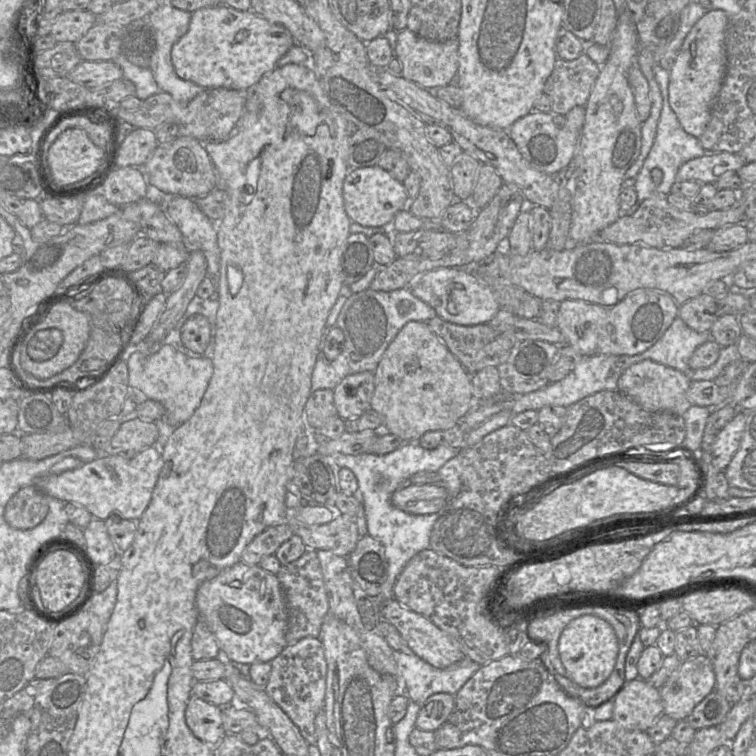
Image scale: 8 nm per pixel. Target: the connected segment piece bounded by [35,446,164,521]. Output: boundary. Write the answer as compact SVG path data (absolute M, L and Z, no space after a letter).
M159 446L145 448L136 454L99 455L94 461L77 469L61 474L47 474L35 486L40 488L46 496L84 507L93 518L105 521L111 515L121 515L126 520L138 521L151 501L163 464Z

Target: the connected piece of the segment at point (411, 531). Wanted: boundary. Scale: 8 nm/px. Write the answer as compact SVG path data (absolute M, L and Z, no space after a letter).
M442 440L434 449L423 448L418 442L403 443L396 450L384 454L377 455L373 453L364 453L359 455L345 455L342 453L333 453L331 458L340 466L350 469L357 478L358 495L360 503L363 504L366 516L368 534L380 542L385 549L385 557L388 562L388 576L383 584L383 588L378 595L383 601L387 601L393 597L393 588L395 582L409 560L424 549L430 548L430 535L435 522L440 517L440 512L433 514L409 514L396 507L391 503L392 494L406 484L410 483L410 478L418 472L438 472L438 470L450 459L459 454L460 449L452 448Z

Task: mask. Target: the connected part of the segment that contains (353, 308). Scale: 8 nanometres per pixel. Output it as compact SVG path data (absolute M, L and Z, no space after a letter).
M408 287L390 292L364 290L348 293L347 300L335 326L345 336L345 346L340 355L329 360L323 353L326 338L321 338L318 355L311 377L311 392L318 389L334 389L348 375L364 371L374 372L389 344L410 321L427 322L437 316L434 308L414 296Z

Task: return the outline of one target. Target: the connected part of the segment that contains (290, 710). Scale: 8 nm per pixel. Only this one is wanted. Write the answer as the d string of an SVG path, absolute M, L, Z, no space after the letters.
M304 637L294 644L288 644L271 661L271 673L265 687L267 694L283 709L299 728L309 744L315 744L315 719L324 709L327 663L324 646L317 637Z

